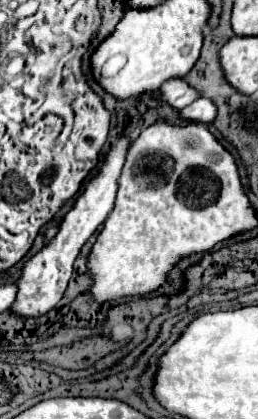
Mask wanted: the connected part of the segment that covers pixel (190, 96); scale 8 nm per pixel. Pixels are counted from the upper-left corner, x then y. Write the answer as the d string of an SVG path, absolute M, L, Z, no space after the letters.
M183 79L167 81L159 89L161 89L159 99L165 101L167 105L171 105L173 109L183 109L197 99L197 93L193 93L193 89L189 89L189 85L185 85Z

